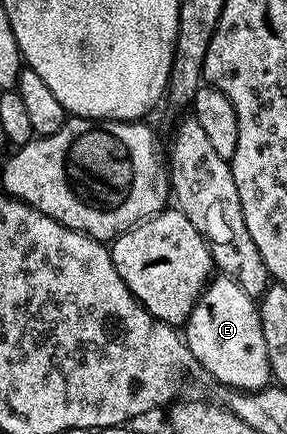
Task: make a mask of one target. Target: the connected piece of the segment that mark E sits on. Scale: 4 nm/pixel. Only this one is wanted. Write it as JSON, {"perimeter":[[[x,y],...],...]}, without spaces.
{"perimeter":[[[215,275],[198,295],[184,325],[184,339],[196,362],[229,388],[255,392],[271,383],[268,349],[264,346],[255,297],[244,294],[227,276]]]}

